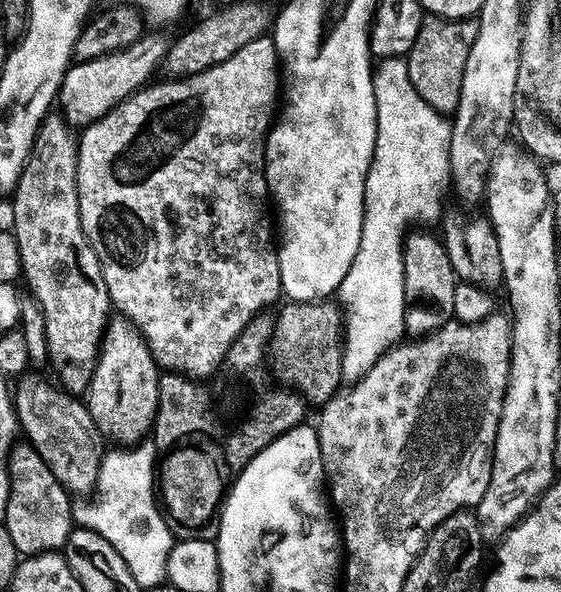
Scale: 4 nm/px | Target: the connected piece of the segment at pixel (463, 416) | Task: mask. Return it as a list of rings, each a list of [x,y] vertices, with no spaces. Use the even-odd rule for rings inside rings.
[[[491,314],[487,316],[481,325],[451,322],[449,324],[445,324],[443,328],[439,328],[437,332],[430,333],[430,335],[425,338],[418,338],[413,342],[406,342],[410,344],[399,343],[397,346],[391,348],[389,352],[385,352],[385,354],[383,354],[383,356],[380,357],[379,360],[377,360],[377,362],[373,364],[359,380],[353,381],[352,386],[347,387],[350,389],[348,389],[346,393],[343,391],[341,394],[335,395],[334,399],[321,409],[322,421],[320,421],[319,424],[316,424],[316,431],[318,433],[318,441],[320,442],[322,465],[326,471],[326,482],[327,485],[334,491],[334,496],[338,496],[338,505],[340,505],[340,510],[338,512],[346,512],[346,536],[342,539],[342,543],[344,545],[344,562],[378,562],[378,558],[390,558],[390,564],[386,564],[386,572],[409,574],[410,572],[404,572],[404,570],[400,570],[400,568],[398,568],[398,566],[402,566],[402,564],[404,564],[404,562],[402,562],[402,556],[415,556],[416,558],[422,553],[423,549],[410,548],[410,546],[412,546],[412,536],[414,536],[414,532],[406,532],[406,526],[408,526],[408,524],[404,524],[404,522],[410,522],[410,516],[414,514],[414,512],[410,512],[410,508],[414,508],[414,504],[428,504],[428,498],[434,498],[434,496],[436,496],[436,494],[438,494],[438,492],[446,486],[446,482],[448,482],[448,480],[456,474],[456,470],[464,464],[464,460],[468,460],[468,454],[472,454],[472,452],[476,452],[476,450],[482,450],[482,448],[494,448],[494,439],[496,438],[496,430],[498,429],[498,419],[502,413],[502,399],[506,393],[508,353],[512,348],[511,341],[508,339],[507,317],[505,320],[504,317],[498,315],[499,314]]]

